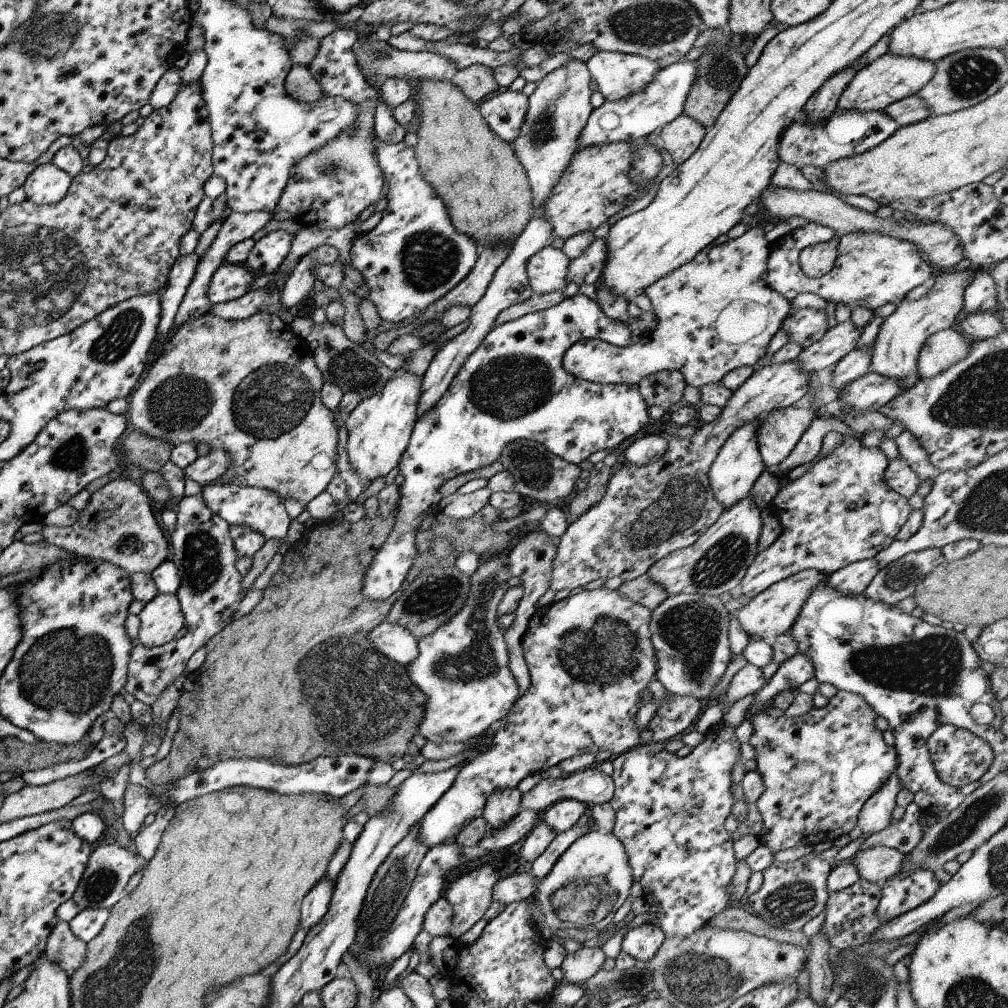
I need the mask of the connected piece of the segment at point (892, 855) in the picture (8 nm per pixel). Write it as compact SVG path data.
M874 846L866 851L857 852L853 866L858 870L860 879L884 885L890 878L903 870L905 856L898 850Z

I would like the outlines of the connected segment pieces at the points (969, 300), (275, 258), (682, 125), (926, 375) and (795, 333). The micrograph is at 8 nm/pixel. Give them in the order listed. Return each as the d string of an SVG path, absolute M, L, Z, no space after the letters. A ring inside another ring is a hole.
M976 270L975 277L963 295L963 309L968 313L996 313L999 310L996 288L990 272Z
M284 230L270 232L256 244L246 261L246 266L258 274L272 274L278 271L280 264L290 252L292 246L292 235Z
M684 114L658 131L663 148L672 156L676 167L696 153L706 134L707 129L702 124Z
M952 327L931 335L917 358L919 379L929 380L939 376L966 358L970 348L971 339Z
M792 309L782 322L782 330L789 333L789 342L800 344L804 350L818 342L829 330L828 316L817 309Z

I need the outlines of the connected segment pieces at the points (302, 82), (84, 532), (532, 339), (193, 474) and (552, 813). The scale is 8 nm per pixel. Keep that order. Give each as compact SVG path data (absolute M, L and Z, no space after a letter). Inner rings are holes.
M294 64L289 69L284 90L290 98L298 102L312 103L323 97L320 82L316 82L316 78L310 74L308 67L302 64Z
M126 478L110 481L91 495L88 506L75 517L72 526L45 525L41 534L50 544L81 559L104 560L131 575L136 572L151 574L168 558L168 542L154 518L152 499L142 489Z
M577 294L552 308L524 315L493 328L464 362L446 394L414 425L408 446L398 463L404 483L399 491L394 526L364 574L362 596L368 600L382 601L398 592L418 554L416 530L422 526L426 514L438 510L440 487L460 474L480 470L498 461L504 446L510 442L530 439L542 444L554 456L578 465L594 452L624 446L632 436L644 429L651 418L638 386L593 383L576 378L562 366L565 352L584 339L602 339L618 347L628 347L634 327L633 323L626 324L608 318L596 300Z
M211 449L206 456L199 456L190 466L185 468L185 476L205 487L216 478L227 473L232 460L225 450Z
M566 798L546 808L541 813L541 818L558 834L570 830L578 822L578 818L585 813L589 813L589 806L584 802Z

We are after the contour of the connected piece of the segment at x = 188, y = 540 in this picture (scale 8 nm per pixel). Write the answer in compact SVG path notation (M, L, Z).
M201 494L184 496L176 506L177 522L170 534L172 562L178 569L181 582L176 590L184 615L186 634L162 646L146 648L138 644L131 650L127 668L127 681L123 692L129 692L136 700L153 704L160 694L180 676L189 658L233 621L240 602L243 576L236 569L237 552L230 538L230 525L215 515Z

